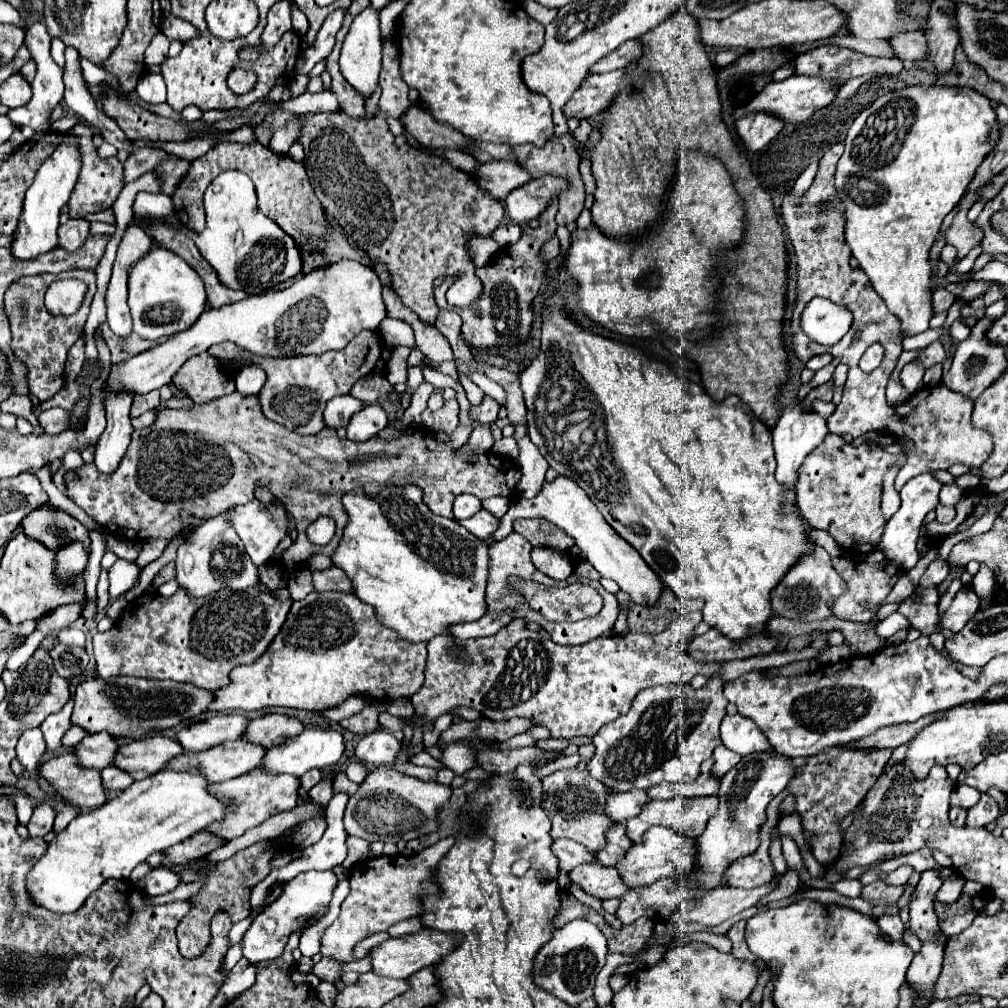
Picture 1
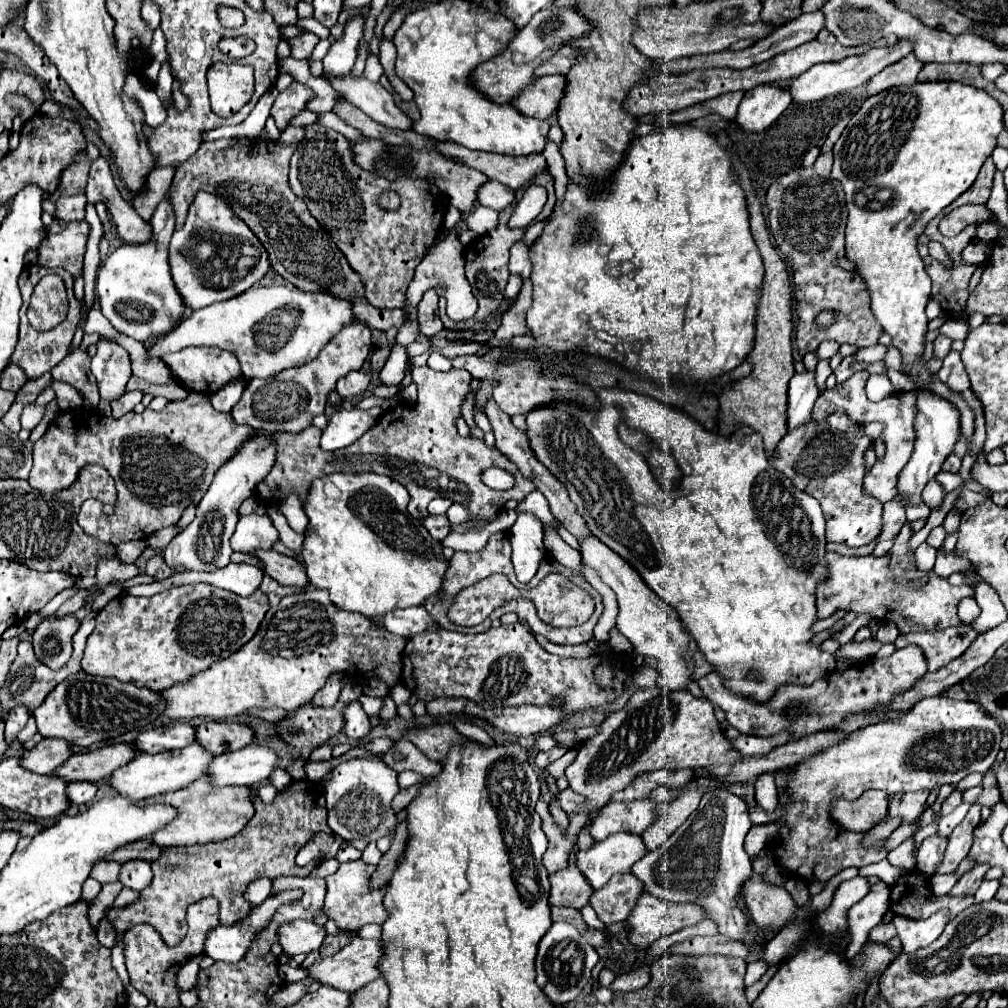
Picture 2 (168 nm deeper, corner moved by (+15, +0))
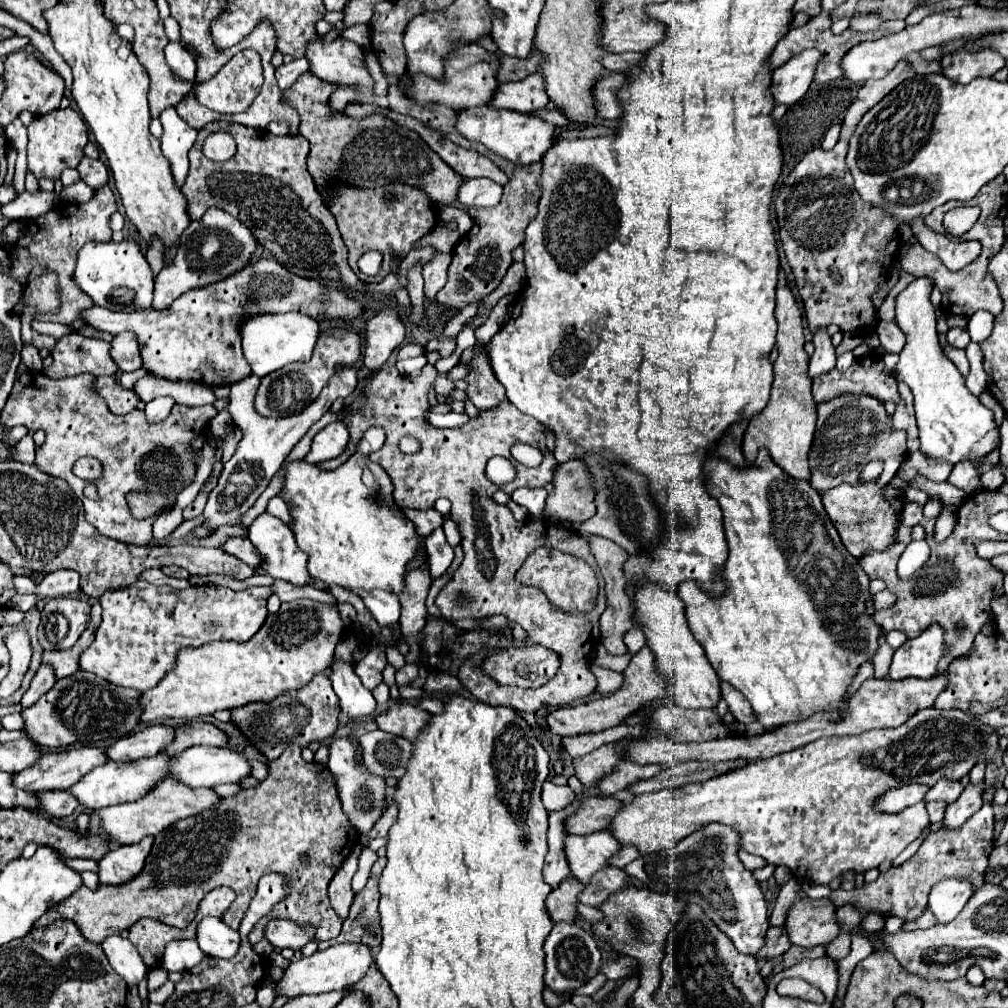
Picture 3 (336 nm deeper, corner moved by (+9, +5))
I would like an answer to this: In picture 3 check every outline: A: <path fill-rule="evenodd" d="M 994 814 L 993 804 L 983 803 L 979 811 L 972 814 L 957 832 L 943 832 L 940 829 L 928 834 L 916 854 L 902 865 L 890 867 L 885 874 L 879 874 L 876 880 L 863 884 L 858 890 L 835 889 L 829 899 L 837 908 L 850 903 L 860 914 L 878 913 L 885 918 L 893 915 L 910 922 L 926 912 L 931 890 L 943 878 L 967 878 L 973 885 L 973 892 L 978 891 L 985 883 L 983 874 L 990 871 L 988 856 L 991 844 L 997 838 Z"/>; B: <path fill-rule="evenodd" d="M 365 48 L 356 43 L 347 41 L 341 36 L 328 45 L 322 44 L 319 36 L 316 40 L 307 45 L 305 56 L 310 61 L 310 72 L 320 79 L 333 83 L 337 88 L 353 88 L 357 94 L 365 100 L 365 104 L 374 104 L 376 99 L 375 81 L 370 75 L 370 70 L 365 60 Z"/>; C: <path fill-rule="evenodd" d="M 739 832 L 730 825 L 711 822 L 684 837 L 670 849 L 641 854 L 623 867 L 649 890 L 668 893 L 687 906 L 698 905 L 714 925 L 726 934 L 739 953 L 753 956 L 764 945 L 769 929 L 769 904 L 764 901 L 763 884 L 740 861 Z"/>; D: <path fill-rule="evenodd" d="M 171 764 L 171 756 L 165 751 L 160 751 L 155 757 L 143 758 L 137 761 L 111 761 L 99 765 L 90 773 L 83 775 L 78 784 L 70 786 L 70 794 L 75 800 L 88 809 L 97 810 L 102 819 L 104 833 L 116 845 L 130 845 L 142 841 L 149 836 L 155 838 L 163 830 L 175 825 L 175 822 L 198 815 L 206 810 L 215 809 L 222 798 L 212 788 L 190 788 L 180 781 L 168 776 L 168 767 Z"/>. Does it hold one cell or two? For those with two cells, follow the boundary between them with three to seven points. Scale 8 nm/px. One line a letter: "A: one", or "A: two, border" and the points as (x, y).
A: one
B: one
C: one
D: two, border (167, 775), (140, 798), (108, 805), (97, 810)

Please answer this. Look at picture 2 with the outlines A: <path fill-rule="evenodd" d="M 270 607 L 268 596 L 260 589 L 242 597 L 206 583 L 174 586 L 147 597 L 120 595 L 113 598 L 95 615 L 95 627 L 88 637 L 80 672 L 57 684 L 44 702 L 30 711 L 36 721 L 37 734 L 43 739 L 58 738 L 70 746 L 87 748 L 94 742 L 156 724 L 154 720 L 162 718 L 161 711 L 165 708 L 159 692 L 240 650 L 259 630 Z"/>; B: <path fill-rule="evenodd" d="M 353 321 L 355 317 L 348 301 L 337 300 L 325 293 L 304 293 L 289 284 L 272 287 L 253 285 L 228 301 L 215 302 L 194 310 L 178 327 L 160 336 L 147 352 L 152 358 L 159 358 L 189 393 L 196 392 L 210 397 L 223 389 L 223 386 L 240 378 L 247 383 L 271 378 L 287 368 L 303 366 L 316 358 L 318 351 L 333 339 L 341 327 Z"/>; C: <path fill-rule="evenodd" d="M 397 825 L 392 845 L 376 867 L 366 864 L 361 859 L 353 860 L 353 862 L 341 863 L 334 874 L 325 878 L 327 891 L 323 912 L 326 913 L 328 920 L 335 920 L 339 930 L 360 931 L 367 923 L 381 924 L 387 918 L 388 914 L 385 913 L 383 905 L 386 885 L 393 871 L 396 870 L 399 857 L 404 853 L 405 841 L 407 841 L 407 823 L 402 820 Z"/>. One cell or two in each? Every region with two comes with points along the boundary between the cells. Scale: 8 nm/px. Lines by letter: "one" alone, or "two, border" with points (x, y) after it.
A: two, border (81, 670), (92, 675), (115, 677), (140, 687), (147, 687), (158, 693)
B: two, border (157, 357), (188, 345), (215, 345), (235, 355), (243, 377)
C: two, border (375, 867), (368, 878), (368, 885), (372, 889), (385, 886)

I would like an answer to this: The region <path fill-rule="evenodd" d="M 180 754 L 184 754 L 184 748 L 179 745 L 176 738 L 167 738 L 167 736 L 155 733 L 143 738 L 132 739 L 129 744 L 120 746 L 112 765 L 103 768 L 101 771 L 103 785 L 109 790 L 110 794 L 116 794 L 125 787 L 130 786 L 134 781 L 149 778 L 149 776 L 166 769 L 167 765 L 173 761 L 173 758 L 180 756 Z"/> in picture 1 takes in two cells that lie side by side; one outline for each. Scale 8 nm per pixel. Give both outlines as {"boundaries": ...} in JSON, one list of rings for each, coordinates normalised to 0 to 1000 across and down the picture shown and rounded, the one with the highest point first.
{"boundaries":[[[[154,727],[119,740],[111,759],[128,766],[133,775],[138,775],[165,763],[179,748],[183,748],[183,742],[175,732]]],[[[113,759],[102,762],[100,773],[102,773],[102,779],[108,784],[109,788],[115,788],[133,776],[128,766],[124,766]]]]}

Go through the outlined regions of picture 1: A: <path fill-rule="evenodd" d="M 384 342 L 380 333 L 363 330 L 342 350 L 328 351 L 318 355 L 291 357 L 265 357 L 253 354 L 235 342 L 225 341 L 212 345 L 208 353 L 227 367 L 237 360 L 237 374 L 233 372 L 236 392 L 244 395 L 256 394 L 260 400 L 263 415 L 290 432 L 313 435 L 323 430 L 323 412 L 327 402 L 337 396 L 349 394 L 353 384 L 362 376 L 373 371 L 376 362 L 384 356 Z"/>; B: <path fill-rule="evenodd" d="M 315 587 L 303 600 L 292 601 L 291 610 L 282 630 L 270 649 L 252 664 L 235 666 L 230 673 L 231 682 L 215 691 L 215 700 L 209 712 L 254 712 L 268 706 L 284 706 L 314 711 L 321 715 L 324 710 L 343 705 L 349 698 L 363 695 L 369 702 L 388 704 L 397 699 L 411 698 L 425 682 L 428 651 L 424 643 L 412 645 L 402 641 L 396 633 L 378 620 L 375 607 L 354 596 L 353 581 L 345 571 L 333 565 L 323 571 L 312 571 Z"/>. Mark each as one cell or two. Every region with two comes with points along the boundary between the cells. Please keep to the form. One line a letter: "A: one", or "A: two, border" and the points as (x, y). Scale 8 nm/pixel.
A: two, border (239, 367), (258, 365), (262, 369), (266, 376), (266, 381), (260, 388), (258, 395)
B: two, border (315, 591), (339, 591), (353, 594)

